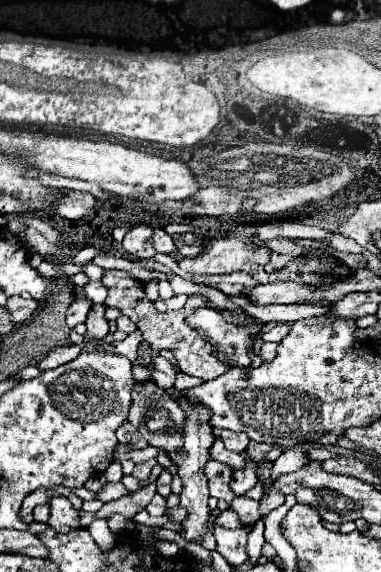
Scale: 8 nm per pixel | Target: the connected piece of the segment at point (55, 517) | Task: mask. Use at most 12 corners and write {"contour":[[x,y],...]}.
{"contour":[[66,497],[48,501],[48,525],[60,533],[78,529],[78,511]]}

